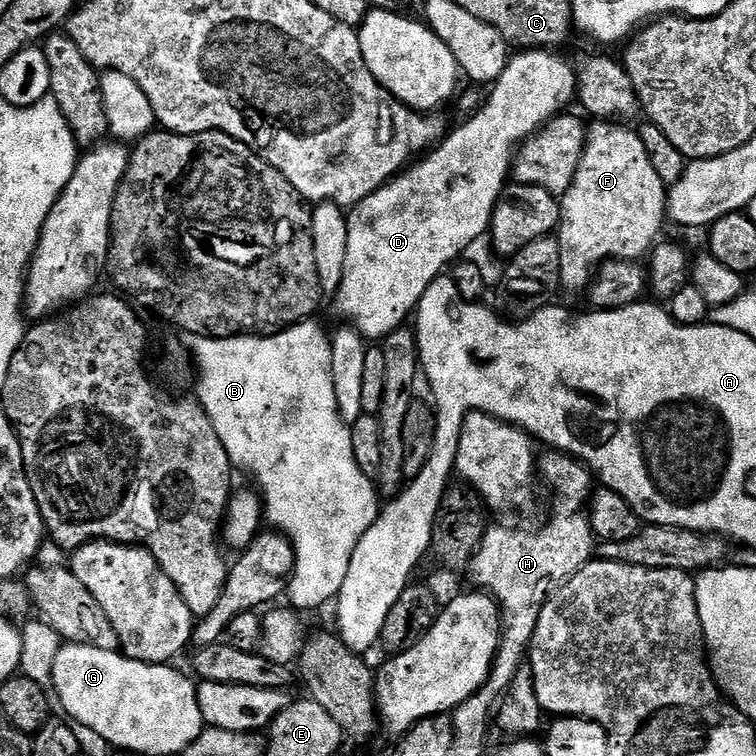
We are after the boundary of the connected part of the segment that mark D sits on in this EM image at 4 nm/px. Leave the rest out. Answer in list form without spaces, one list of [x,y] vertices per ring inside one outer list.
[[[556,50],[517,51],[515,55],[509,59],[506,70],[502,70],[502,74],[496,79],[495,84],[491,85],[489,92],[492,93],[489,94],[488,101],[477,110],[476,116],[470,117],[461,128],[453,127],[451,131],[445,135],[444,139],[435,145],[427,155],[417,159],[411,167],[401,171],[399,175],[389,180],[387,184],[382,185],[374,194],[367,196],[361,204],[356,205],[355,208],[347,213],[348,245],[346,246],[346,266],[344,267],[344,277],[340,283],[340,289],[334,293],[334,300],[336,300],[337,310],[348,319],[345,321],[350,322],[351,327],[355,328],[361,336],[372,342],[380,342],[383,341],[384,337],[392,333],[394,329],[401,327],[401,325],[407,321],[404,319],[406,319],[408,315],[409,319],[409,317],[417,311],[422,294],[426,294],[426,290],[432,287],[433,281],[441,279],[443,272],[440,271],[442,271],[444,267],[445,271],[453,262],[459,261],[461,257],[463,257],[467,247],[470,246],[470,242],[473,242],[473,240],[479,236],[483,236],[487,233],[488,224],[492,221],[494,206],[498,202],[500,193],[504,191],[510,180],[514,149],[523,144],[528,137],[539,132],[548,121],[553,120],[555,116],[561,115],[561,113],[567,109],[564,107],[566,107],[571,100],[573,103],[573,101],[577,99],[577,69],[574,67],[574,64],[572,68],[571,62],[563,60],[563,58],[559,56],[560,54],[561,53]]]

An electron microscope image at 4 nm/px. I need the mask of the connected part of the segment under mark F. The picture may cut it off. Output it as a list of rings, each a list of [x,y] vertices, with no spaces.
[[[592,122],[587,125],[584,138],[584,153],[578,162],[578,168],[574,174],[574,180],[570,190],[559,197],[560,201],[560,227],[558,229],[558,239],[560,241],[560,282],[565,289],[576,292],[587,289],[595,271],[606,260],[635,260],[647,257],[651,253],[654,245],[661,239],[660,231],[666,225],[666,185],[662,178],[658,178],[658,173],[654,171],[654,166],[650,166],[650,158],[646,155],[646,146],[642,146],[639,131],[630,129],[620,122]]]

